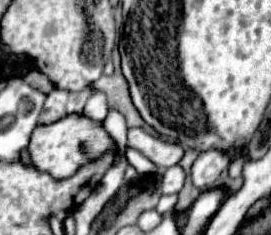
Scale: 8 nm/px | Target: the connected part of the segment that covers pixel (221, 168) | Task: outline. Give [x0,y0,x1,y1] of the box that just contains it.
[191,149,233,189]

